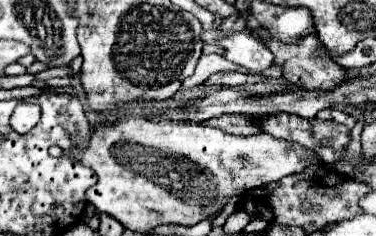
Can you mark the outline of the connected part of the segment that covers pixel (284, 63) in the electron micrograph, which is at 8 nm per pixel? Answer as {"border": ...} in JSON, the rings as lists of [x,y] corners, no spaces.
{"border":[[[257,29],[257,31],[263,39],[263,43],[267,45],[267,49],[271,49],[271,53],[275,55],[275,65],[281,65],[285,69],[283,77],[289,83],[305,87],[305,89],[333,89],[333,85],[341,85],[341,77],[345,77],[345,69],[327,57],[313,57],[313,53],[321,47],[315,35],[305,37],[301,43],[289,45],[289,43],[281,43],[277,39],[271,39],[265,29]]]}

